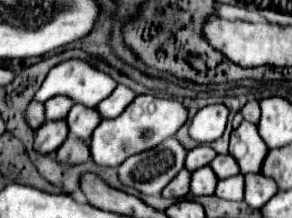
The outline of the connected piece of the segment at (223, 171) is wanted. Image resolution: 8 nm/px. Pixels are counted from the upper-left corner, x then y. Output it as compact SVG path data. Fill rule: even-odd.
M225 154L225 156L217 156L209 166L213 168L213 172L215 172L219 178L229 178L229 176L239 174L239 166L237 166L235 158L229 156L229 154Z

